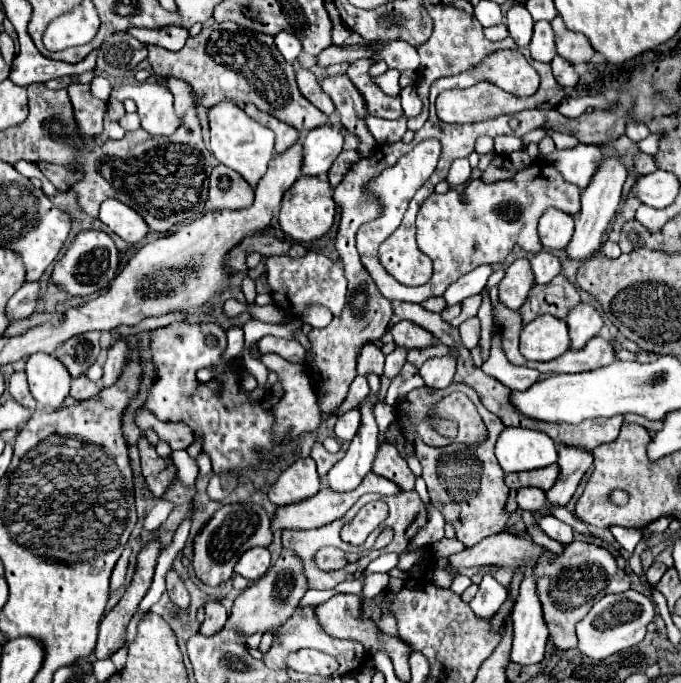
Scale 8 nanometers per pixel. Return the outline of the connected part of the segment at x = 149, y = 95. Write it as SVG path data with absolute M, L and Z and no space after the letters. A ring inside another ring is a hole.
M122 84L112 90L112 98L120 102L132 98L138 106L138 116L142 120L142 128L152 136L170 136L180 128L180 116L174 112L174 96L162 84Z

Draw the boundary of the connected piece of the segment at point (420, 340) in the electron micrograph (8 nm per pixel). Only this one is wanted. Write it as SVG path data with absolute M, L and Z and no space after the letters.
M402 320L398 324L392 326L392 336L394 336L394 342L396 344L402 344L402 346L410 346L412 348L428 348L430 342L432 342L432 334L426 332L422 326L414 324L414 322L408 322L408 320Z

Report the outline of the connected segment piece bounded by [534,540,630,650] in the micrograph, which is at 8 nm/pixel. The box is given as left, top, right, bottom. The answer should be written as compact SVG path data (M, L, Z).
M576 540L560 554L540 556L534 566L534 578L538 582L538 598L542 600L542 616L546 616L548 640L562 650L576 646L576 622L580 622L602 596L626 592L630 588L626 572L616 566L614 556L606 548Z

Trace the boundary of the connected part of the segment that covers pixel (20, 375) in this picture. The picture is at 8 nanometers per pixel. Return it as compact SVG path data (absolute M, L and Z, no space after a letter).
M14 372L14 374L10 376L10 380L8 380L8 390L10 390L12 398L14 398L16 402L20 402L22 406L26 406L26 408L30 408L30 410L36 408L36 400L34 400L34 396L32 396L30 390L28 390L28 382L26 382L26 374L24 374L24 372Z

